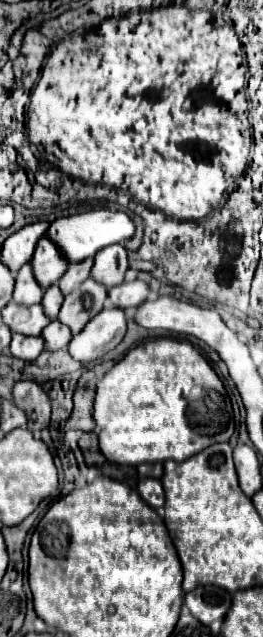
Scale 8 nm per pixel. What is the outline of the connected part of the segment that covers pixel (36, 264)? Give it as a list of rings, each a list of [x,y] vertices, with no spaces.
[[[48,237],[38,239],[30,265],[32,265],[38,285],[42,285],[42,289],[48,289],[50,285],[58,283],[58,279],[64,275],[64,271],[68,267],[66,259],[58,253],[56,245],[52,241],[48,241]]]

